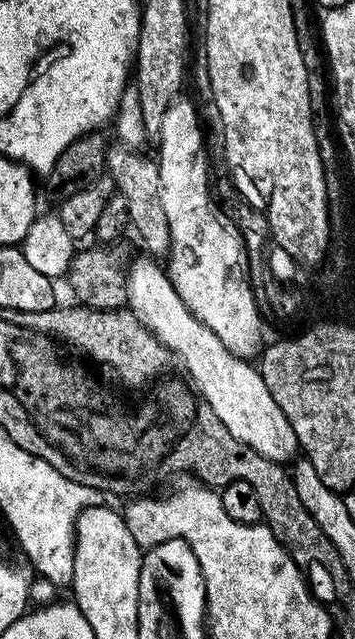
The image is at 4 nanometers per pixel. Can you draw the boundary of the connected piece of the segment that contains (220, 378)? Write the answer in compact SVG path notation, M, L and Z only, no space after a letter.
M134 260L127 269L128 308L179 358L180 364L181 361L185 364L184 372L191 378L196 392L211 403L211 411L223 419L223 427L227 427L235 439L247 443L247 447L259 451L259 455L267 459L292 462L299 453L295 431L291 431L287 415L279 411L279 403L271 399L271 391L267 391L267 383L263 383L260 368L253 366L252 369L248 360L227 351L219 335L207 328L186 307L183 299L179 299L168 272L162 266L160 269L156 260L144 260Z

